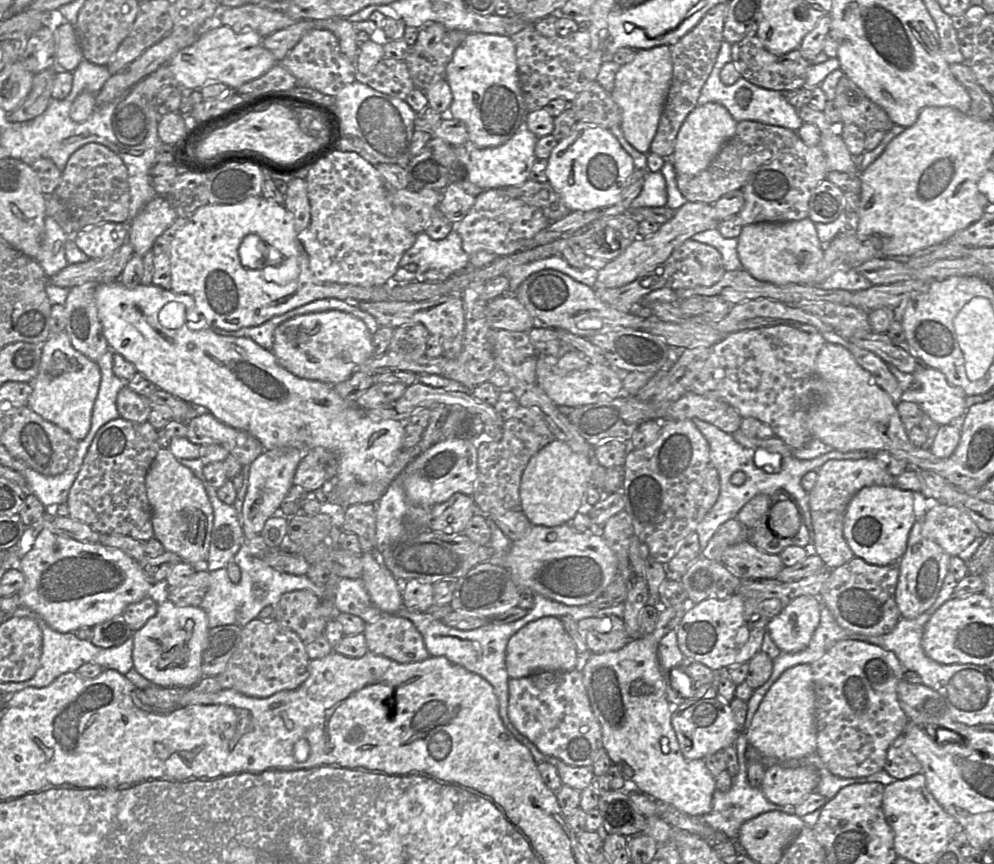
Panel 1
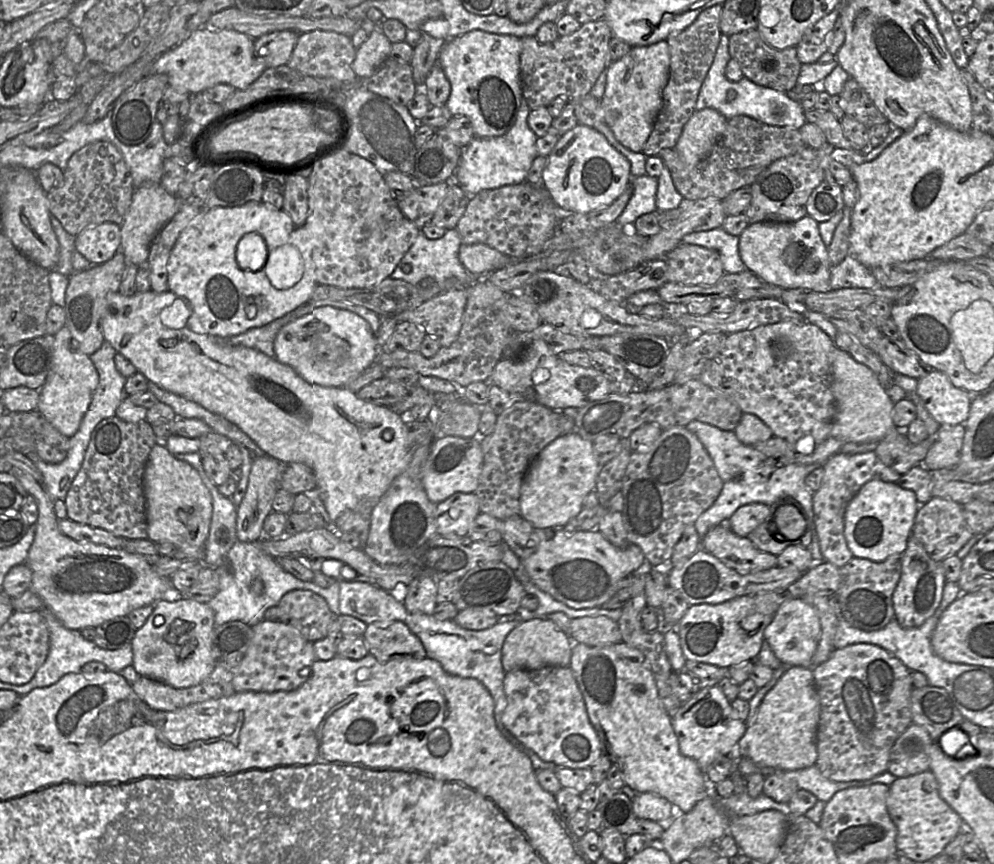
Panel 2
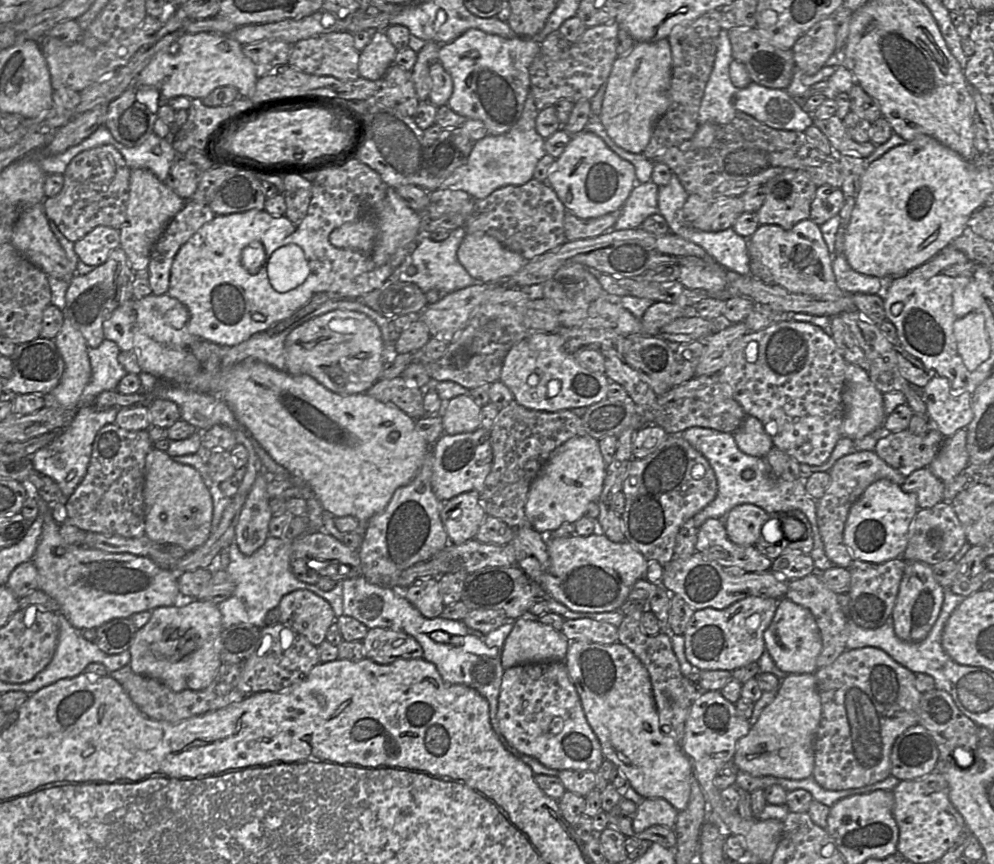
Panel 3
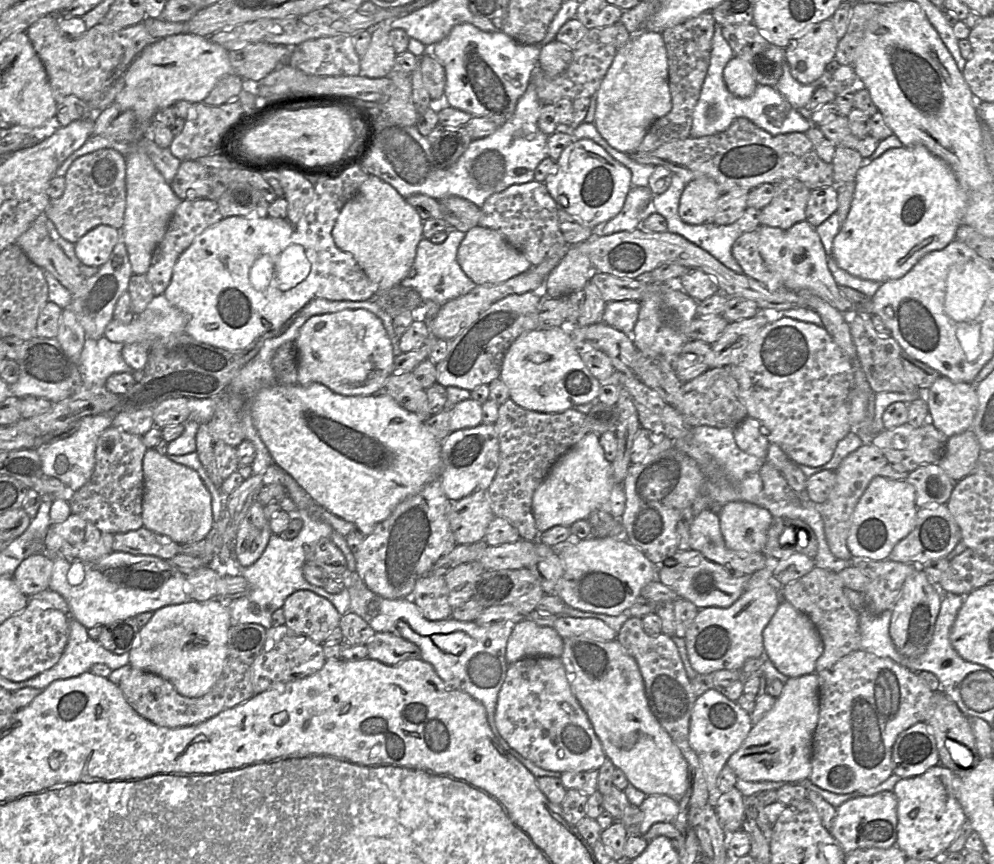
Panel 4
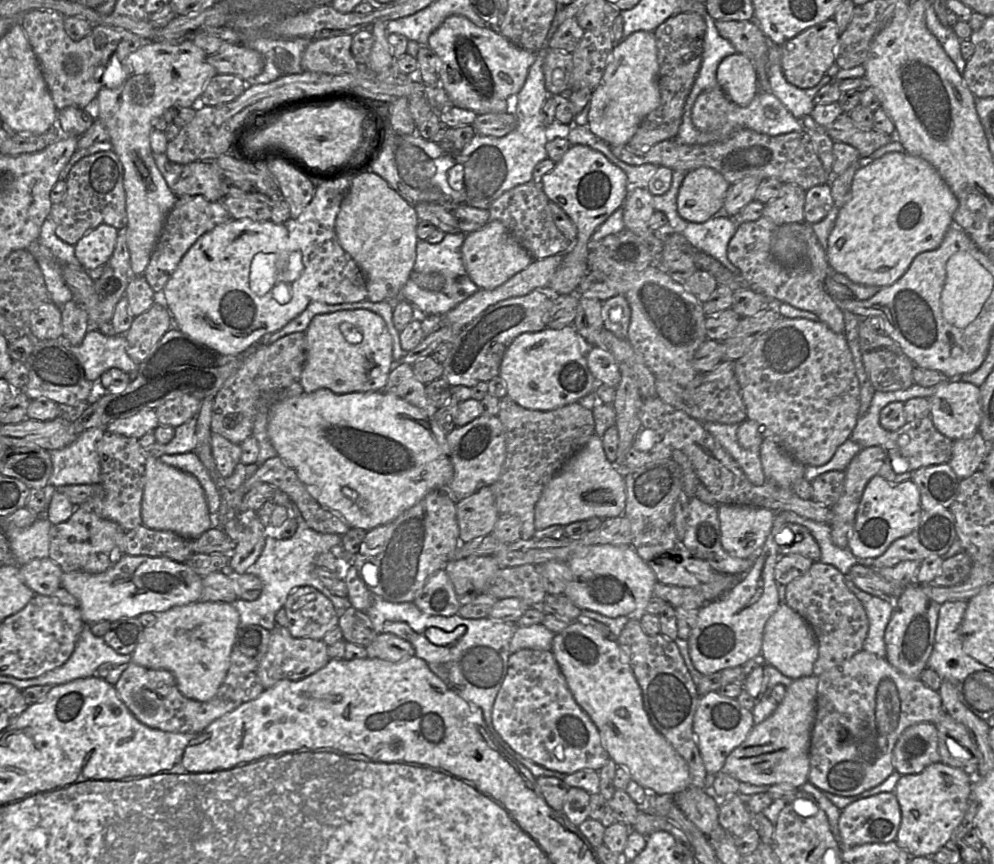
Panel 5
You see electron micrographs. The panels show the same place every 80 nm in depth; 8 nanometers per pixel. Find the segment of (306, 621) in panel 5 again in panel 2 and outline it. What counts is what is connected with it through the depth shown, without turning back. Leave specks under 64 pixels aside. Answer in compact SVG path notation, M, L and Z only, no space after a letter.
M305 589L285 593L277 608L278 620L295 628L311 643L325 638L329 625L336 618L324 598Z

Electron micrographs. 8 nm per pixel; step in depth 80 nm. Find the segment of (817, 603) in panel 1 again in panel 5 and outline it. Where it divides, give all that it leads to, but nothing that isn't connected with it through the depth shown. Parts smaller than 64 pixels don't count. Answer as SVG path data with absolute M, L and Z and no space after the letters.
M782 603L764 627L761 654L767 664L795 680L813 675L819 648L811 626L797 612Z

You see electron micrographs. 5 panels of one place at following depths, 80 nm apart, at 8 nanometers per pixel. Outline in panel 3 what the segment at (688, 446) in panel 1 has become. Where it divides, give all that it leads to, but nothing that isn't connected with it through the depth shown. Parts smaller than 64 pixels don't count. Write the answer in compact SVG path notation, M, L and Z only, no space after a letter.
M670 434L667 439L659 445L659 447L642 459L633 458L629 464L629 469L627 471L627 476L623 482L622 487L623 494L625 496L625 509L621 515L621 520L623 522L623 531L625 535L625 541L630 543L634 548L636 548L647 561L657 561L663 567L669 563L674 558L674 549L676 545L677 534L681 526L688 520L693 518L698 512L704 509L708 504L710 504L716 497L718 492L718 484L708 461L705 457L695 450L686 440L684 440L679 434Z

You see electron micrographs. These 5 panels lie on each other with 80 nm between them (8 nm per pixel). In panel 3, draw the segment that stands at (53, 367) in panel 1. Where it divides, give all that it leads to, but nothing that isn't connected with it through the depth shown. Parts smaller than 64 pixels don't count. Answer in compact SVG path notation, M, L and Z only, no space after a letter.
M65 317L54 341L65 368L59 384L46 396L48 403L65 408L79 408L82 393L91 378L88 346L81 332Z

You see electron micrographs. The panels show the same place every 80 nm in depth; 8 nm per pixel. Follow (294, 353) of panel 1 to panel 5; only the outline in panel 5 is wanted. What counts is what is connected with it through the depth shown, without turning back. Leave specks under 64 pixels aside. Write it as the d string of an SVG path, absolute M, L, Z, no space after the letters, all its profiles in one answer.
M367 309L342 310L313 317L306 335L306 360L300 383L304 393L326 388L336 394L381 391L393 361L393 339L384 319Z

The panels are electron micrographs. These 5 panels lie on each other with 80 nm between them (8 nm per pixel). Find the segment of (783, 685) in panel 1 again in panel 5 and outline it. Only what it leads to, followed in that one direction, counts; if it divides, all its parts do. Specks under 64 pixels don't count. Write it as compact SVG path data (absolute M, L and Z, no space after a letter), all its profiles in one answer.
M814 674L793 680L786 687L785 696L775 711L763 722L754 725L746 740L728 755L720 771L752 785L786 784L800 788L809 781L810 739L816 716L817 688L818 676Z

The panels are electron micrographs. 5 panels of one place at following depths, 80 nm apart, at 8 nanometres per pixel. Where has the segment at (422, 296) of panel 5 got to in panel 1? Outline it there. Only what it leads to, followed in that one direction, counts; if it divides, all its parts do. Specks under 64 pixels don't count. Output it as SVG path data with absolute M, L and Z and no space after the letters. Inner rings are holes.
M452 230L441 240L431 239L424 231L417 234L415 242L402 256L398 268L390 282L407 283L419 280L420 276L427 270L434 269L443 275L452 275L455 272L464 270L469 265L469 255L462 249L462 241L456 230ZM409 263L417 265L415 272L407 271L404 266Z

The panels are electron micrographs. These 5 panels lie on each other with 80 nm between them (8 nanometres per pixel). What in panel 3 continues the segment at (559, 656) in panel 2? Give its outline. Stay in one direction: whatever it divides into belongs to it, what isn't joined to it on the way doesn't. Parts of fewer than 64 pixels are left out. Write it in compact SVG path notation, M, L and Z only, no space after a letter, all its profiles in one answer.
M518 618L504 642L501 663L506 670L526 663L564 662L569 644L561 631L552 626Z

